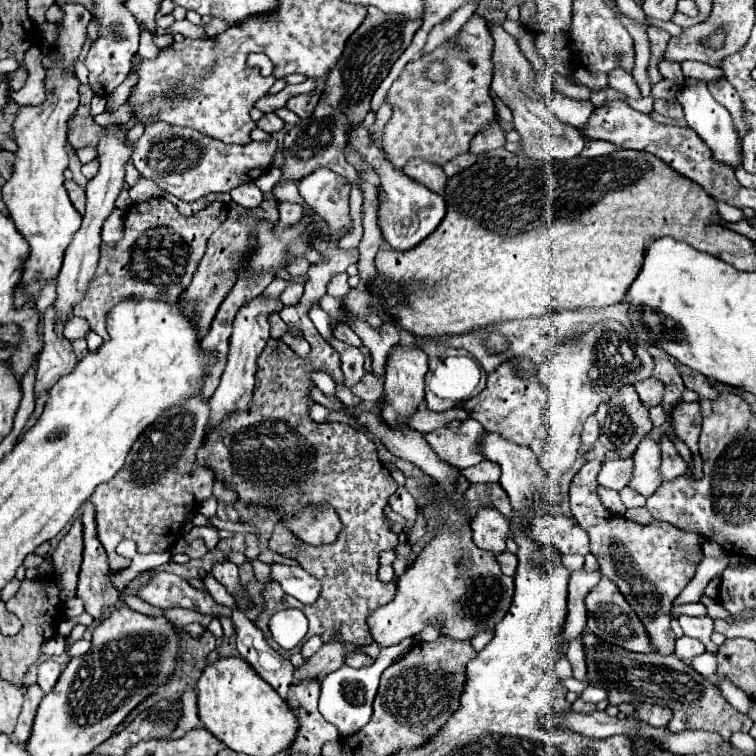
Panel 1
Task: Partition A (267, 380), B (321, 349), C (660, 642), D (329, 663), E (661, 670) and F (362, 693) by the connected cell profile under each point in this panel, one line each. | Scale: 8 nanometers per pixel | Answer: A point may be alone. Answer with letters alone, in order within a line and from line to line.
A B
C
D
E
F

